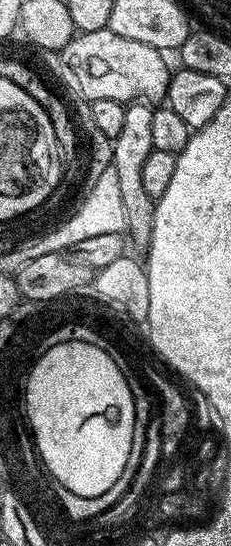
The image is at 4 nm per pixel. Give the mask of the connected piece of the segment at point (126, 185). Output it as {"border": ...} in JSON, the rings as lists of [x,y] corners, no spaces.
{"border":[[[136,101],[126,104],[126,108],[125,125],[121,128],[121,133],[117,133],[117,137],[113,140],[111,167],[117,169],[121,197],[125,204],[125,221],[129,239],[131,235],[132,241],[139,246],[139,249],[145,249],[151,244],[156,204],[156,200],[151,199],[149,193],[145,193],[145,184],[141,177],[145,160],[149,157],[149,153],[155,150],[153,145],[153,107],[150,102]]]}

